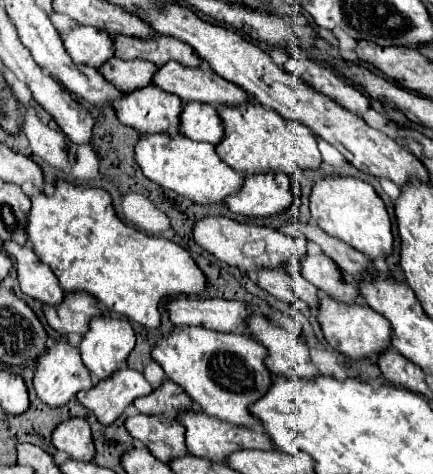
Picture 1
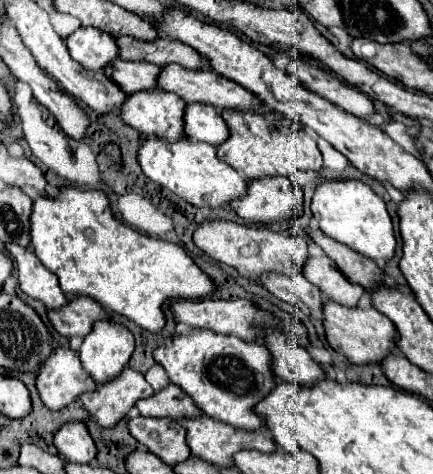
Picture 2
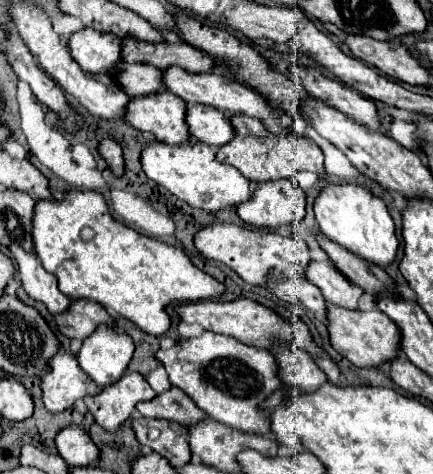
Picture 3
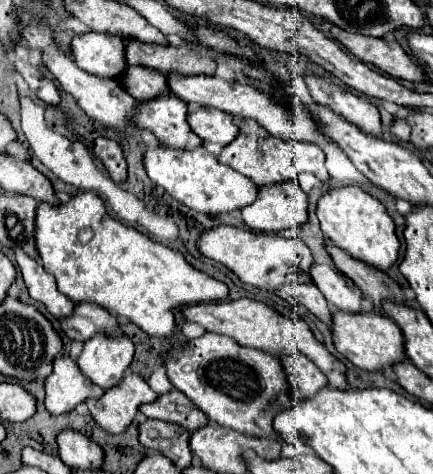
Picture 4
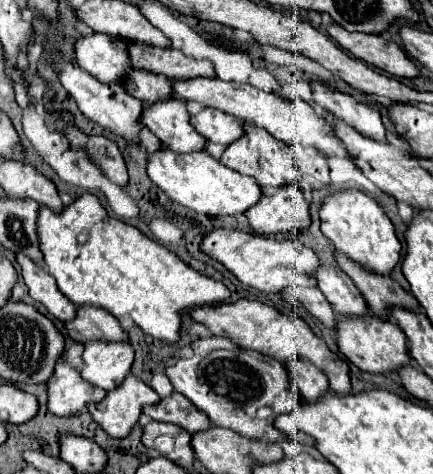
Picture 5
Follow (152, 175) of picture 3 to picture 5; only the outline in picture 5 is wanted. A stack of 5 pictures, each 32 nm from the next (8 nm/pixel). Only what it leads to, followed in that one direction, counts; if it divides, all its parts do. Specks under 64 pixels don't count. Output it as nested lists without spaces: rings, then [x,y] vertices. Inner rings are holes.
[[[160,148],[156,152],[148,152],[146,170],[150,180],[160,186],[172,200],[208,216],[242,214],[250,206],[254,206],[262,196],[262,190],[256,180],[220,164],[206,150],[180,154],[172,152],[170,148]]]

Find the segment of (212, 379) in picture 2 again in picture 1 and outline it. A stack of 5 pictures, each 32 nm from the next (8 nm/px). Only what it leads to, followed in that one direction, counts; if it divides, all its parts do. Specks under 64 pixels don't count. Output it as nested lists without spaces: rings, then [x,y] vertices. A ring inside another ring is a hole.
[[[186,326],[186,328],[174,328],[168,336],[160,338],[152,348],[152,358],[164,368],[168,380],[182,386],[184,392],[192,398],[192,402],[202,412],[236,426],[258,424],[258,420],[248,412],[248,406],[256,402],[256,398],[262,398],[272,384],[272,376],[264,364],[266,348],[260,342],[242,334],[222,334],[222,332],[200,328],[200,326]]]

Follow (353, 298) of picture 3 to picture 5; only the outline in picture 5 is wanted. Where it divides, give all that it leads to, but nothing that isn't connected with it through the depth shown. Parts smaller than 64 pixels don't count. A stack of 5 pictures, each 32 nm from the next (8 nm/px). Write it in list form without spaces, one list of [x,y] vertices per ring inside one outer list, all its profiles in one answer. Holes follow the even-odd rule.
[[[322,264],[316,270],[316,284],[336,314],[344,314],[344,316],[366,316],[368,314],[360,290],[350,280],[350,276],[338,270],[336,266]]]

